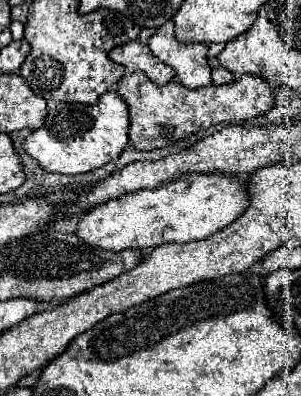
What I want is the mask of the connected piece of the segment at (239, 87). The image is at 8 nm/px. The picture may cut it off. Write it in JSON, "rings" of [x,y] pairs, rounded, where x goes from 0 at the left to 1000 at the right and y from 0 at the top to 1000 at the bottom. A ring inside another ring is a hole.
{"rings":[[[449,179],[415,189],[389,210],[389,235],[415,250],[429,270],[429,351],[449,376],[502,381],[522,371],[548,371],[581,361],[635,336],[714,321],[714,316],[767,316],[807,311],[841,295],[880,290],[907,270],[907,240],[887,210],[847,189],[807,189],[761,215],[688,215],[668,225],[621,225],[588,210],[515,215],[475,179]]]}

